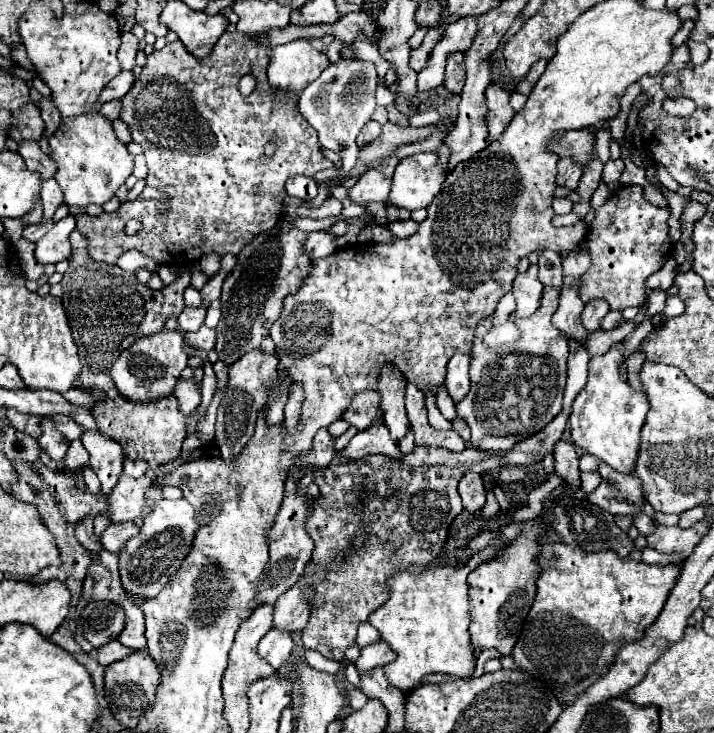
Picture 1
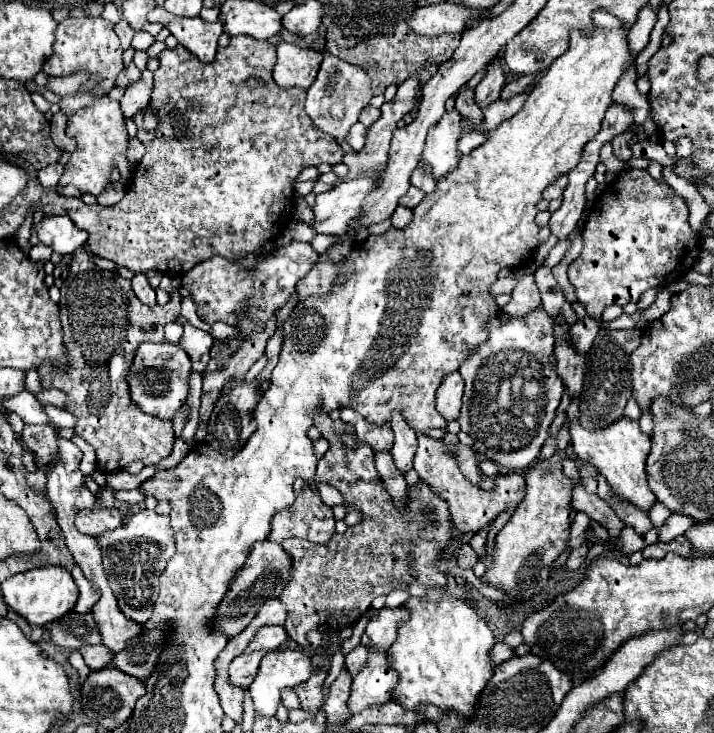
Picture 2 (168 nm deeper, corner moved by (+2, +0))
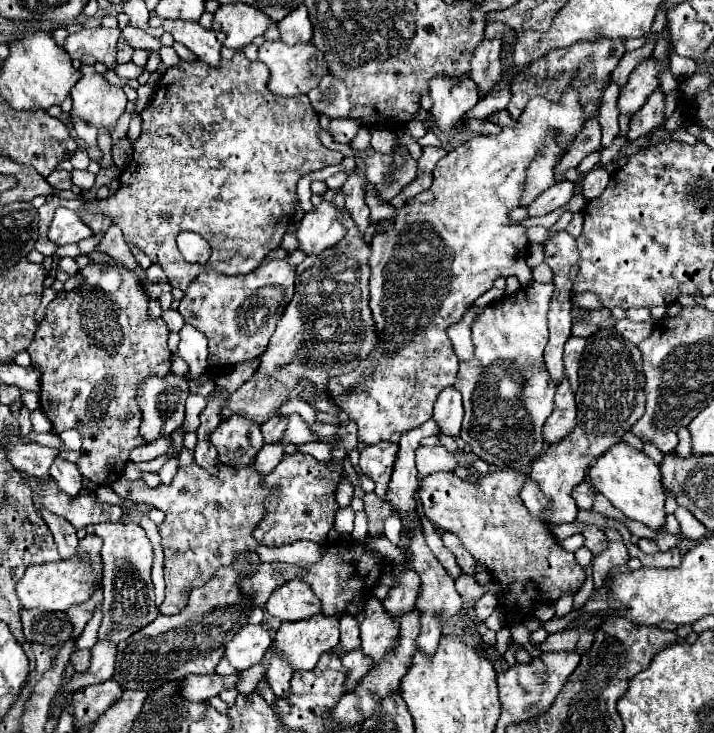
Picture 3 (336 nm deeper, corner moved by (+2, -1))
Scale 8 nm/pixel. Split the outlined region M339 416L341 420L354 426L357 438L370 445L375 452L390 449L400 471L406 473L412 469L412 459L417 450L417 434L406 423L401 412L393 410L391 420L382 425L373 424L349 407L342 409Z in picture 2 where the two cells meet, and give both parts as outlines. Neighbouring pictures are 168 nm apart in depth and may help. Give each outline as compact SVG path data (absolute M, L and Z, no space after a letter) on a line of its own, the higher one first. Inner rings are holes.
M349 407L342 409L339 416L341 420L354 426L357 438L370 445L375 452L391 449L393 431L389 422L384 422L382 425L373 424Z
M393 410L391 420L389 420L393 431L392 453L396 467L403 473L410 471L413 467L412 459L416 453L417 437L416 431L410 428L404 415L398 410Z

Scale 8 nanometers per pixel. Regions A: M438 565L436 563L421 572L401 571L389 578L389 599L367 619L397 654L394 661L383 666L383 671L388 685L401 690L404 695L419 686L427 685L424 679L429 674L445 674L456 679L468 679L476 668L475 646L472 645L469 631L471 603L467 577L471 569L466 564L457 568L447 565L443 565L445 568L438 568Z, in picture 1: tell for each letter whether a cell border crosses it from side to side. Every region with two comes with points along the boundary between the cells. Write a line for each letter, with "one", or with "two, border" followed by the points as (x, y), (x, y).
A: one

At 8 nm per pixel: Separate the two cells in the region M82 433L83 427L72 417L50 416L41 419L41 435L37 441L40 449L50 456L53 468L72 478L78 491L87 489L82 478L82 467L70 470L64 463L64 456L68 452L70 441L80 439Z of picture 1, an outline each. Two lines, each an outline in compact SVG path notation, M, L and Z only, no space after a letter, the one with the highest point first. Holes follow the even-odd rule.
M50 416L50 418L65 439L68 441L76 440L77 438L80 439L83 433L83 427L75 422L72 417Z
M50 417L41 419L41 435L37 442L40 449L50 456L52 466L56 471L72 478L78 491L87 489L84 478L82 478L82 467L74 471L64 463L64 456L66 456L71 442L65 439Z

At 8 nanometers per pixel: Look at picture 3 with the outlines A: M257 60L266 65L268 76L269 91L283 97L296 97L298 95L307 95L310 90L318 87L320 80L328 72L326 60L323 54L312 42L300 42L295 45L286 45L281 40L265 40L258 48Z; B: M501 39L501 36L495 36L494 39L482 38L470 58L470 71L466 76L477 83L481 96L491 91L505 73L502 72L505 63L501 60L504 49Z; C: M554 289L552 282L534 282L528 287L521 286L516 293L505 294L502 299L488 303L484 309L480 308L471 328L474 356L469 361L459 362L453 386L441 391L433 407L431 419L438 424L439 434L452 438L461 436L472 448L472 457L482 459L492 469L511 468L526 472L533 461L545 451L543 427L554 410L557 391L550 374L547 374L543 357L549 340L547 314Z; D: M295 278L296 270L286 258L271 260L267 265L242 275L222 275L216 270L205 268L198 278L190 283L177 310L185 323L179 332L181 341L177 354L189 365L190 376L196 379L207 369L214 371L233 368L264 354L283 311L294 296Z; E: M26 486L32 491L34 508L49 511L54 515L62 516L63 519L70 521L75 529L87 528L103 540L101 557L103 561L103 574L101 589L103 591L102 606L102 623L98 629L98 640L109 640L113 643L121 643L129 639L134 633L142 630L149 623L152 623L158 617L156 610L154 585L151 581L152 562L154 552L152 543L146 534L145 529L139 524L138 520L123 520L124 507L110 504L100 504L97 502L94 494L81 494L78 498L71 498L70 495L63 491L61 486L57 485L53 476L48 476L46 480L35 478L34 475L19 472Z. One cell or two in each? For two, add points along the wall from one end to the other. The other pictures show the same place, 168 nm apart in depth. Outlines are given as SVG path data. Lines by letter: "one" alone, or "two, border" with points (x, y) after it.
A: one
B: one
C: two, border (453, 385), (462, 397), (464, 409), (460, 428), (461, 435)
D: two, border (185, 324), (190, 324), (205, 336), (208, 352), (206, 359), (207, 368)
E: two, border (122, 520), (100, 522), (90, 527)

